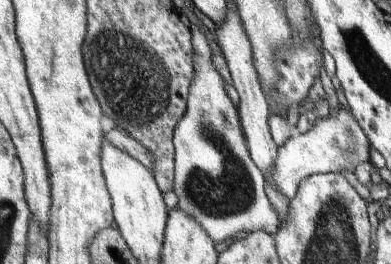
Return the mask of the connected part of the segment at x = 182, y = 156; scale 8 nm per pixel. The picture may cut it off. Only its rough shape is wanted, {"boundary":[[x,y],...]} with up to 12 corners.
{"boundary":[[197,51],[176,126],[178,209],[217,243],[277,233],[237,107]]}

